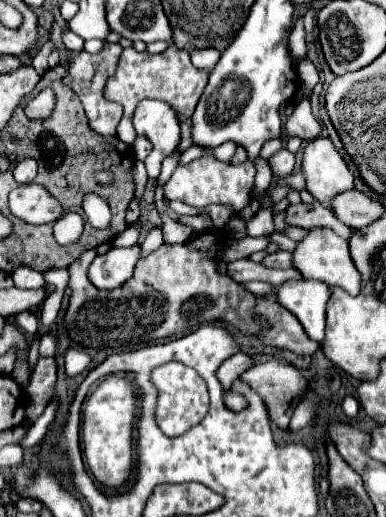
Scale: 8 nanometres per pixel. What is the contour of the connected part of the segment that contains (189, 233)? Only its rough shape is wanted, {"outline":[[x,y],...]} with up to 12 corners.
{"outline":[[159,212],[165,242],[185,243],[196,236],[190,226],[177,224]]}

